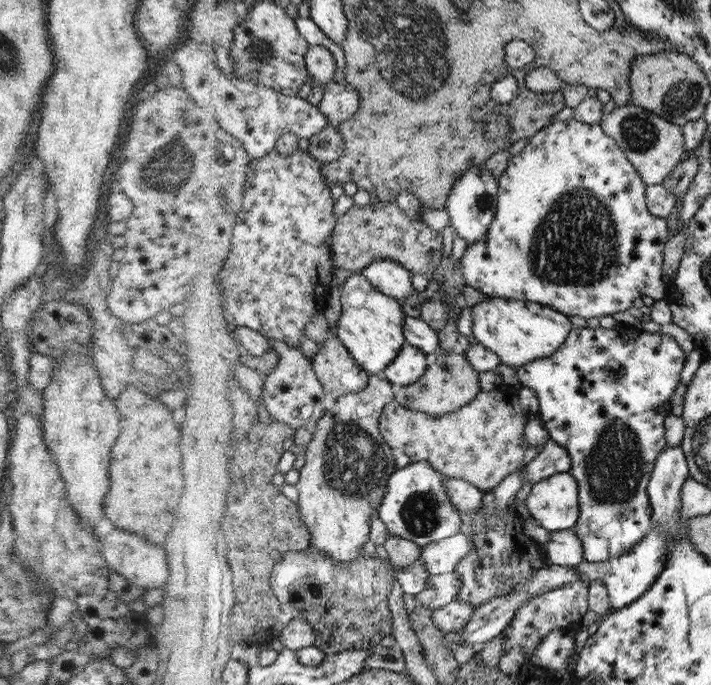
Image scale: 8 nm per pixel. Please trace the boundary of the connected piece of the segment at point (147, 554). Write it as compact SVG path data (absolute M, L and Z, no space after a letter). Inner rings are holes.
M115 528L108 532L104 540L99 541L99 551L106 561L108 568L121 574L130 585L143 589L163 589L170 576L167 554L163 545L152 544L136 533Z

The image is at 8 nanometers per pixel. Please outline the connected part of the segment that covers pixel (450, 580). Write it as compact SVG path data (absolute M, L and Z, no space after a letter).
M458 573L432 575L427 589L417 594L417 599L420 603L438 610L456 600L461 586L462 581Z

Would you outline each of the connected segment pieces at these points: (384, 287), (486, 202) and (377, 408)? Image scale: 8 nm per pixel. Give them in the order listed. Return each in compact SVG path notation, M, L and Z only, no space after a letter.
M391 258L375 260L360 274L366 275L368 280L371 280L371 283L380 289L380 292L387 293L388 296L406 300L414 292L414 282L412 282L414 273L399 261Z
M480 163L467 168L464 176L452 187L447 206L451 214L451 226L454 228L455 236L463 238L468 245L488 240L490 226L497 214L498 186L495 175L485 167L485 163Z
M373 375L366 390L355 392L343 396L341 399L337 399L337 403L324 413L323 419L317 422L316 428L314 428L314 438L307 447L307 453L305 454L307 463L301 470L301 481L296 486L301 493L299 506L302 517L306 526L311 528L313 546L318 547L321 551L334 557L336 560L341 560L342 563L355 562L356 559L359 559L360 555L364 554L364 548L362 546L364 546L368 540L371 540L373 534L371 520L376 514L380 514L380 508L384 506L384 500L387 499L388 491L390 491L392 476L400 470L398 469L398 466L396 466L396 458L394 458L394 452L392 452L394 448L388 445L387 438L384 438L382 429L382 416L385 408L397 398L397 390L397 386L395 386L391 380L384 380L384 378L380 378L378 375Z

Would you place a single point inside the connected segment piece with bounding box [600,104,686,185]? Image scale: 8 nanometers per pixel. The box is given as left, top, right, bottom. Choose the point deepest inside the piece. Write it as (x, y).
(656, 145)

